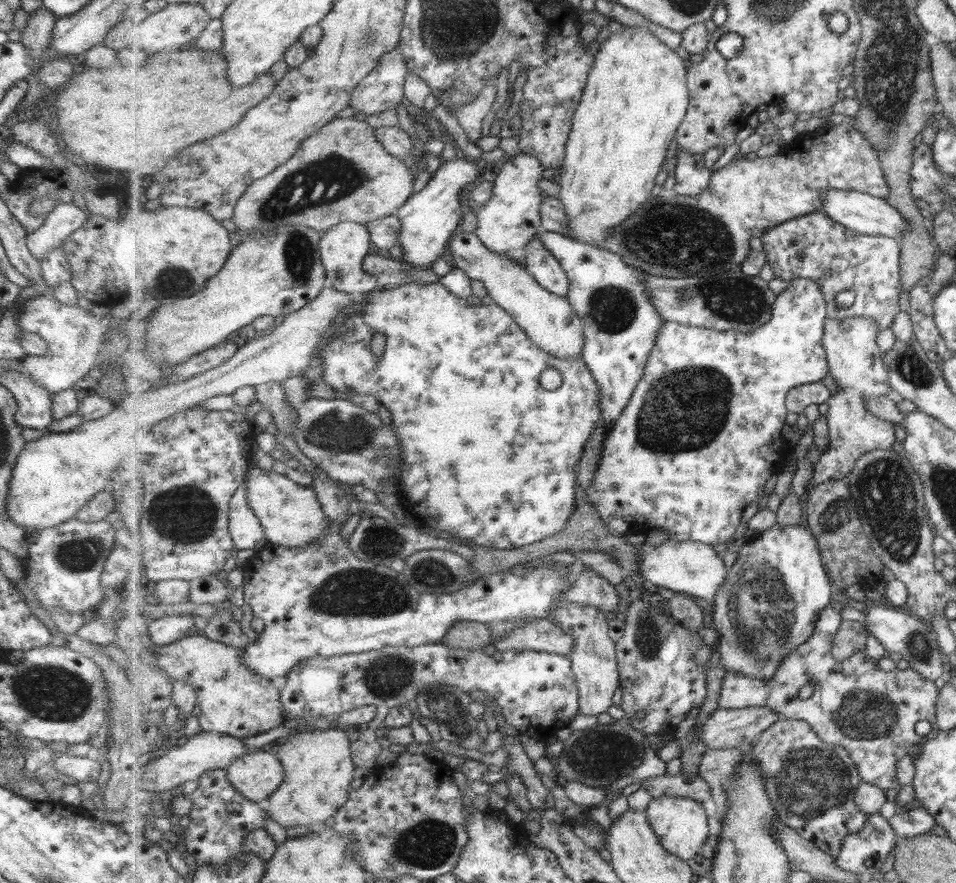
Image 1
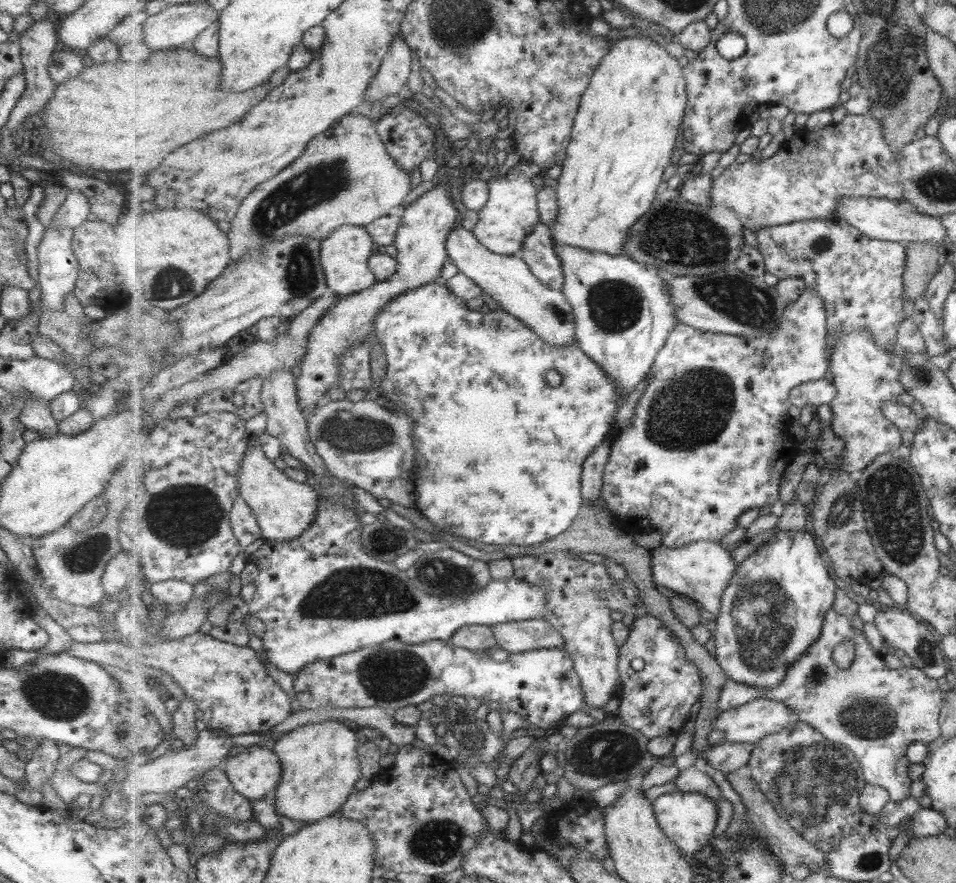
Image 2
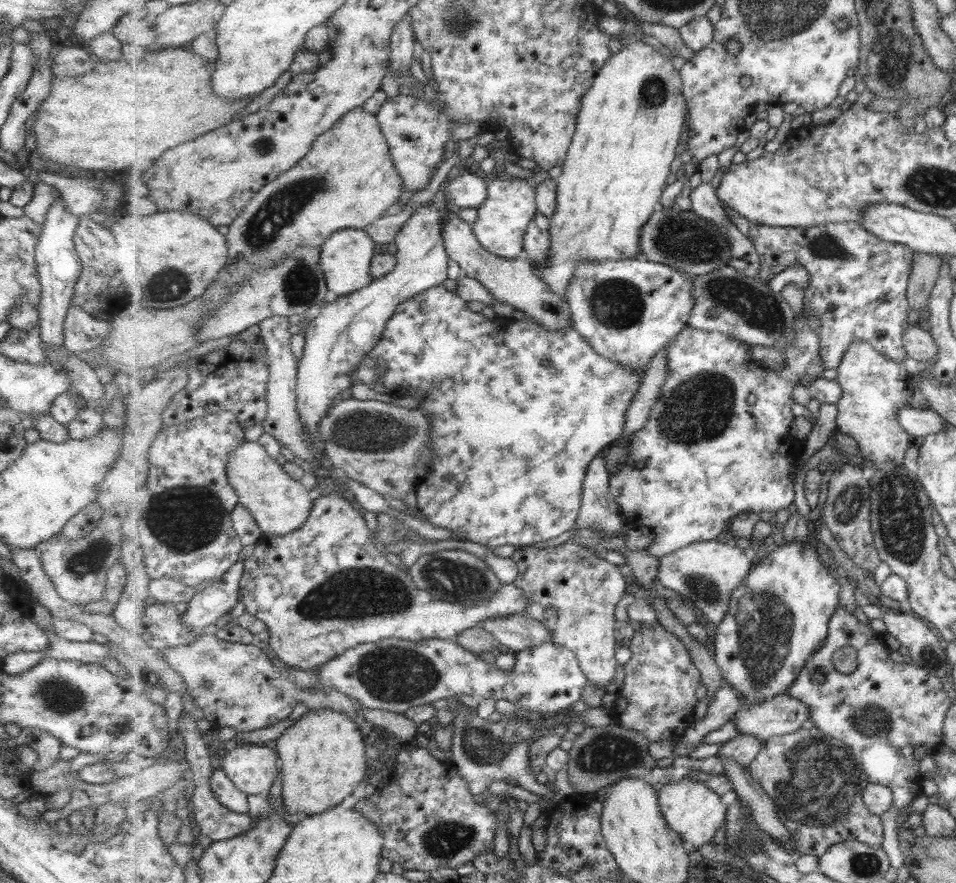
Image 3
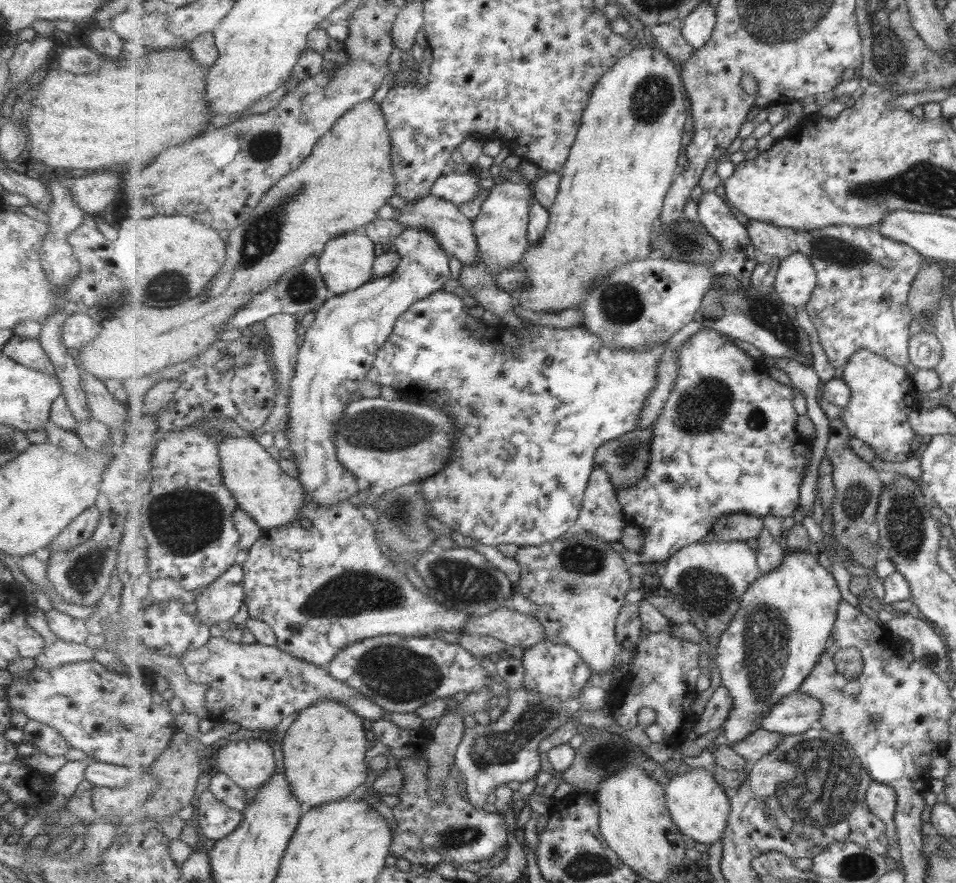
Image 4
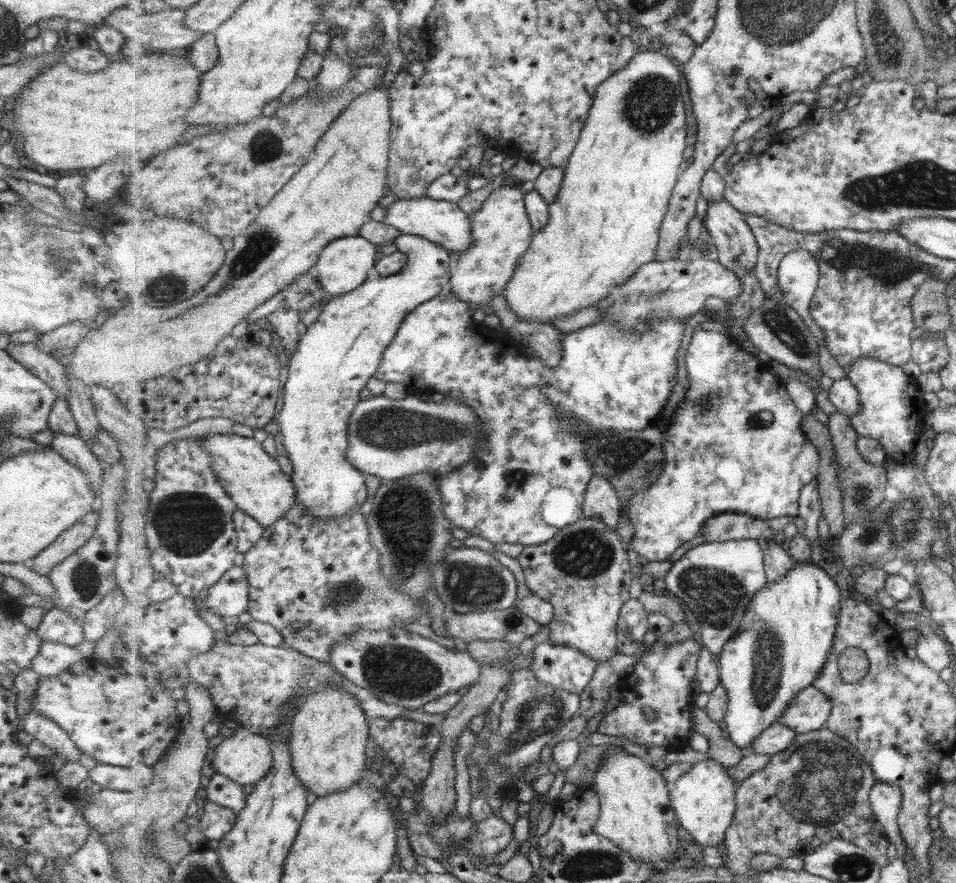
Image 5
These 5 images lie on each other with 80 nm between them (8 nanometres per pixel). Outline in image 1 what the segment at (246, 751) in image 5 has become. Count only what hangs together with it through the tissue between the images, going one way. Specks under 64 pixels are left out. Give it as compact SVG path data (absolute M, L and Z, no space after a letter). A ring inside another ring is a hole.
M273 752L248 753L233 762L227 774L240 794L260 804L266 804L285 779L284 766Z

